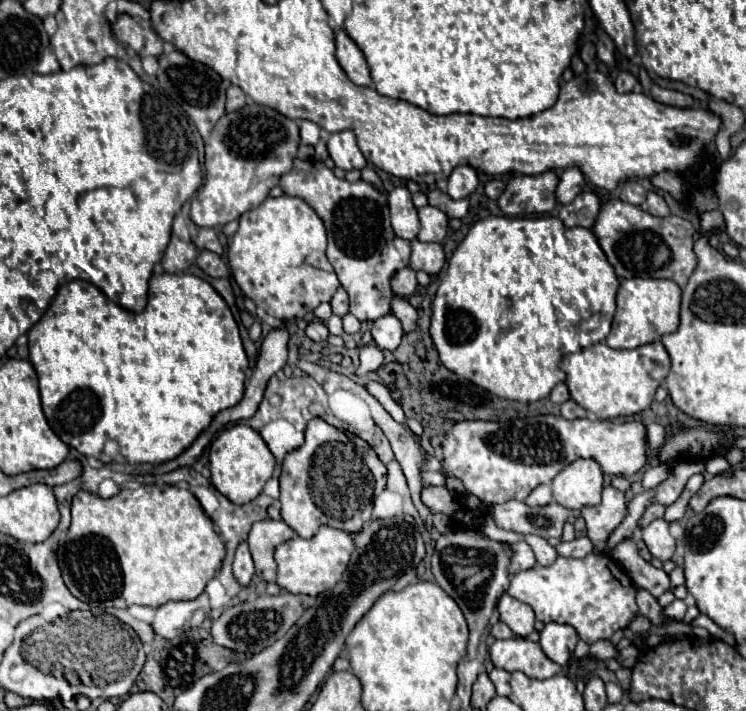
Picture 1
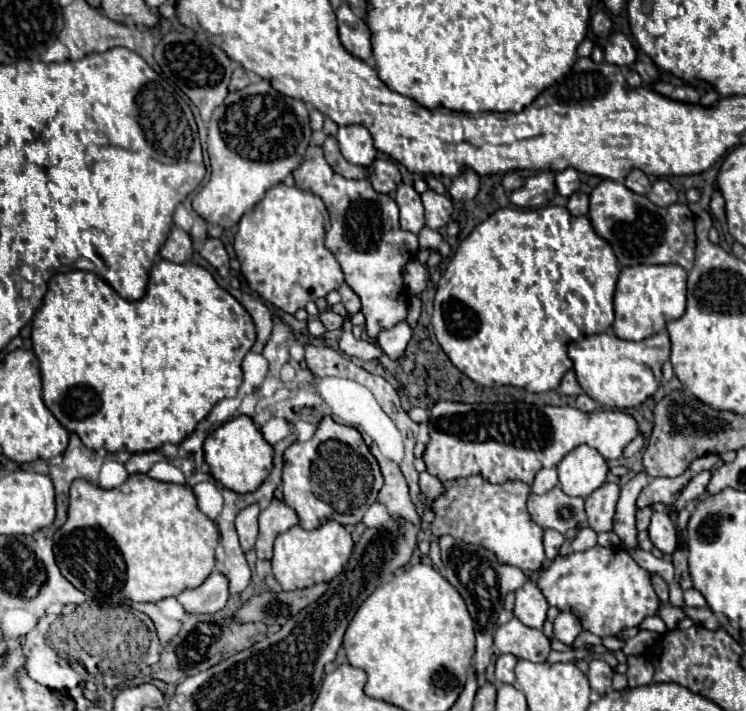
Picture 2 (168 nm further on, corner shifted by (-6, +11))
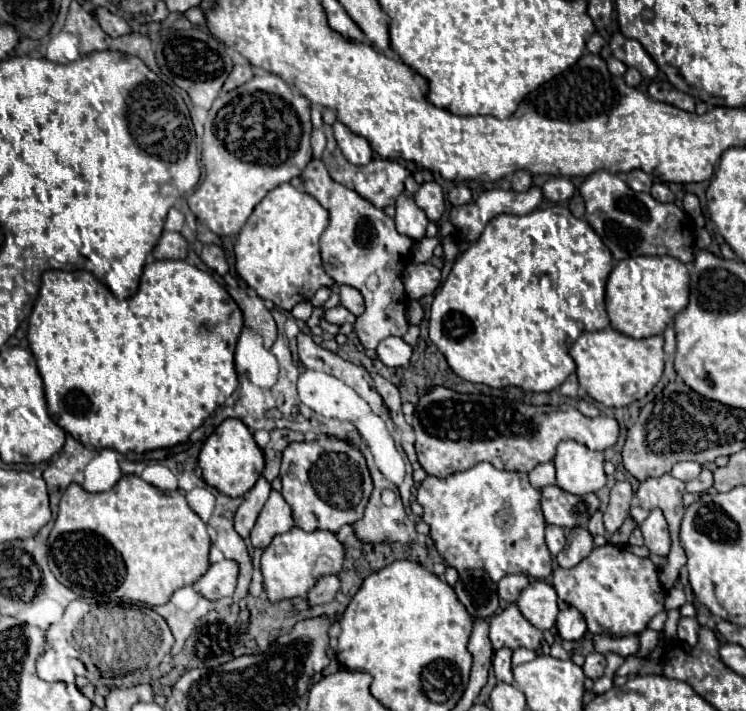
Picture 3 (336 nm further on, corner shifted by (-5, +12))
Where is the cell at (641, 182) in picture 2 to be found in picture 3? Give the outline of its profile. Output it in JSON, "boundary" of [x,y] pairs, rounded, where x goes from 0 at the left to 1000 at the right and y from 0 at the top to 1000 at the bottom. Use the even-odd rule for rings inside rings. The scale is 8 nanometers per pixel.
{"boundary":[[[846,239],[840,248],[838,248],[838,256],[843,259],[843,264],[849,264],[851,270],[870,270],[873,267],[873,248],[865,245],[862,239]]]}

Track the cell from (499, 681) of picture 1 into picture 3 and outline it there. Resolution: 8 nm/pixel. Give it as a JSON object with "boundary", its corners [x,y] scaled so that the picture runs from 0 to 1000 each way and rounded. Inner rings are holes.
{"boundary":[[[672,911],[664,917],[661,923],[661,940],[664,940],[664,951],[669,959],[680,959],[688,962],[688,945],[685,945],[685,914],[682,911]]]}

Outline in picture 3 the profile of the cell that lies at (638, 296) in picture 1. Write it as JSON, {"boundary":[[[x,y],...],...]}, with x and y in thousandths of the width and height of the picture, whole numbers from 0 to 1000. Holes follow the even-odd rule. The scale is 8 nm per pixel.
{"boundary":[[[854,360],[832,366],[816,385],[811,405],[814,442],[819,461],[846,475],[867,475],[886,470],[897,453],[921,430],[924,383],[921,374],[902,360]]]}

